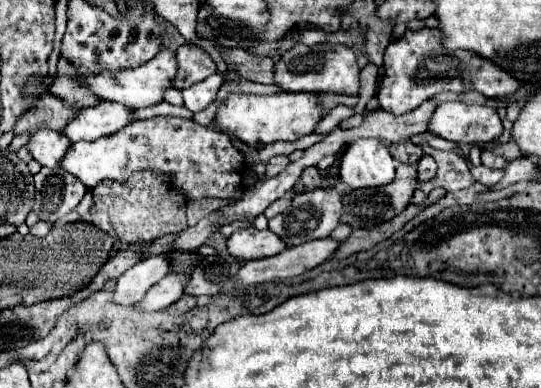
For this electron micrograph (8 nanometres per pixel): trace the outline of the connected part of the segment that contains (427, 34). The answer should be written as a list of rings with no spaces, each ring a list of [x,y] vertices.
[[[419,29],[405,31],[401,39],[389,43],[385,51],[385,77],[379,85],[377,99],[383,111],[393,115],[409,113],[417,109],[423,101],[435,97],[441,91],[479,91],[487,97],[505,97],[519,89],[519,81],[511,77],[505,69],[499,69],[493,61],[479,57],[469,51],[447,51],[443,49],[443,33],[439,29]]]

